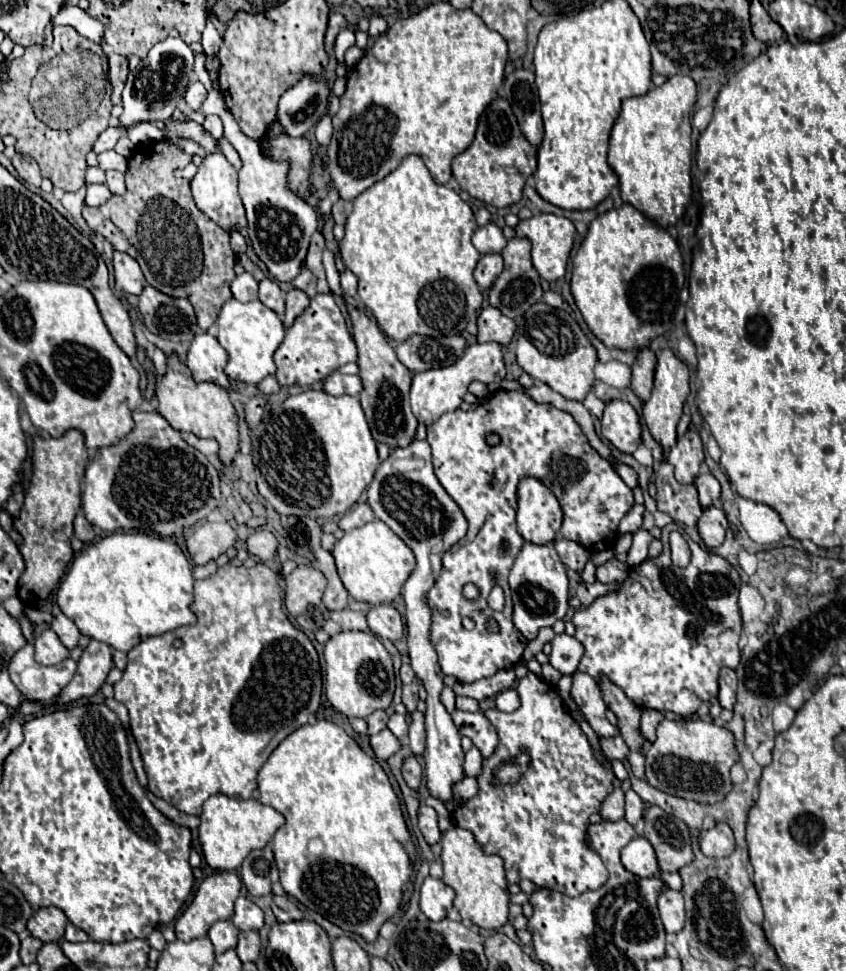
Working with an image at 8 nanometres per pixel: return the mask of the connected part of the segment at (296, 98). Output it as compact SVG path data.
M322 73L302 75L302 79L282 95L276 119L290 137L302 137L326 113L328 97L330 85Z

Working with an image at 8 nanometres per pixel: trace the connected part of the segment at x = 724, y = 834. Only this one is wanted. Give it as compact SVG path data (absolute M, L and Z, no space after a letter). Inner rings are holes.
M716 823L710 831L704 831L700 837L704 855L708 857L726 857L734 851L734 835L728 823Z

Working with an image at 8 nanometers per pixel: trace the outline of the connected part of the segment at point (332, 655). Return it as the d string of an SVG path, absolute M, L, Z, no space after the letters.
M340 631L324 645L325 695L330 705L352 717L368 717L376 709L388 709L394 695L394 669L390 653L376 635L362 631Z

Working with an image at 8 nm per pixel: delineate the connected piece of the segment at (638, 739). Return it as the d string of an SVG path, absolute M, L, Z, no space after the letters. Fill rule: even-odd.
M602 677L600 689L602 689L602 697L604 697L606 705L618 717L620 737L624 739L624 743L630 749L630 755L628 755L630 769L636 777L644 779L645 757L642 753L642 747L644 747L646 739L640 733L640 713L642 713L642 709L636 707L636 703L632 703L614 683L608 683L606 677Z

